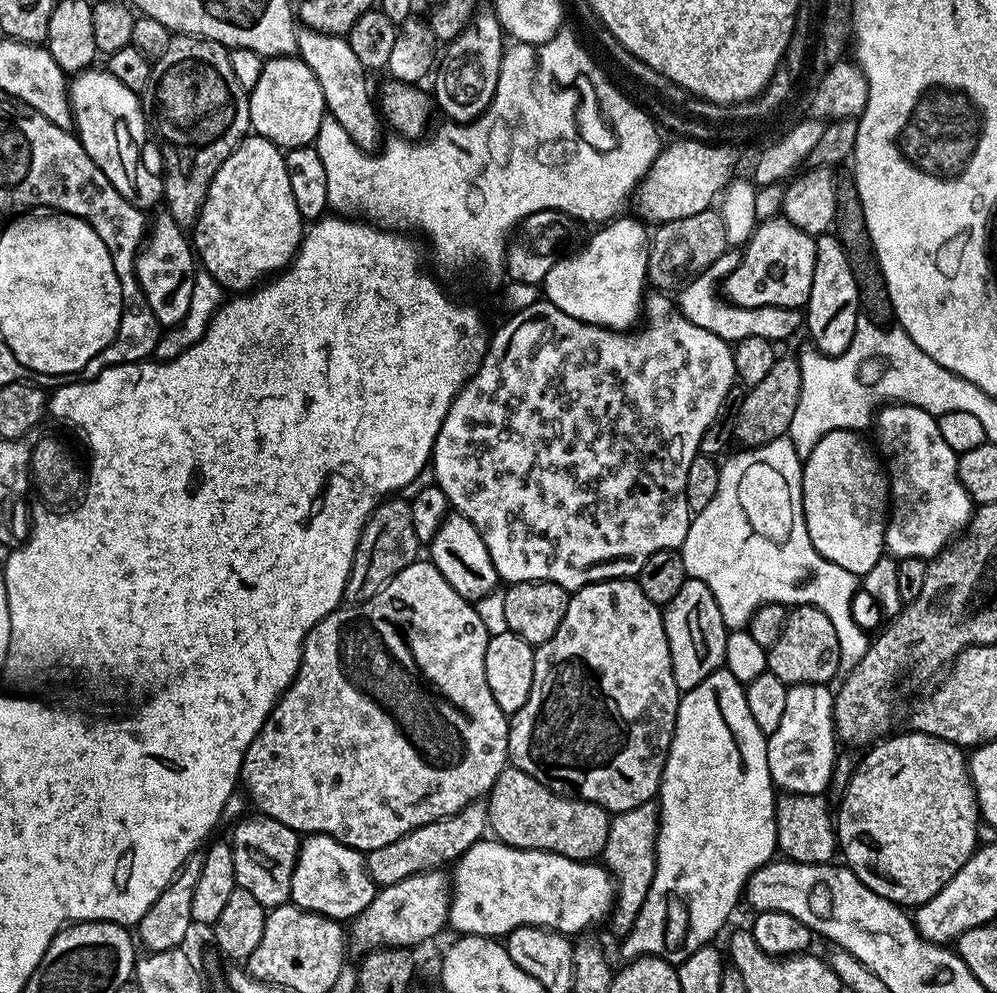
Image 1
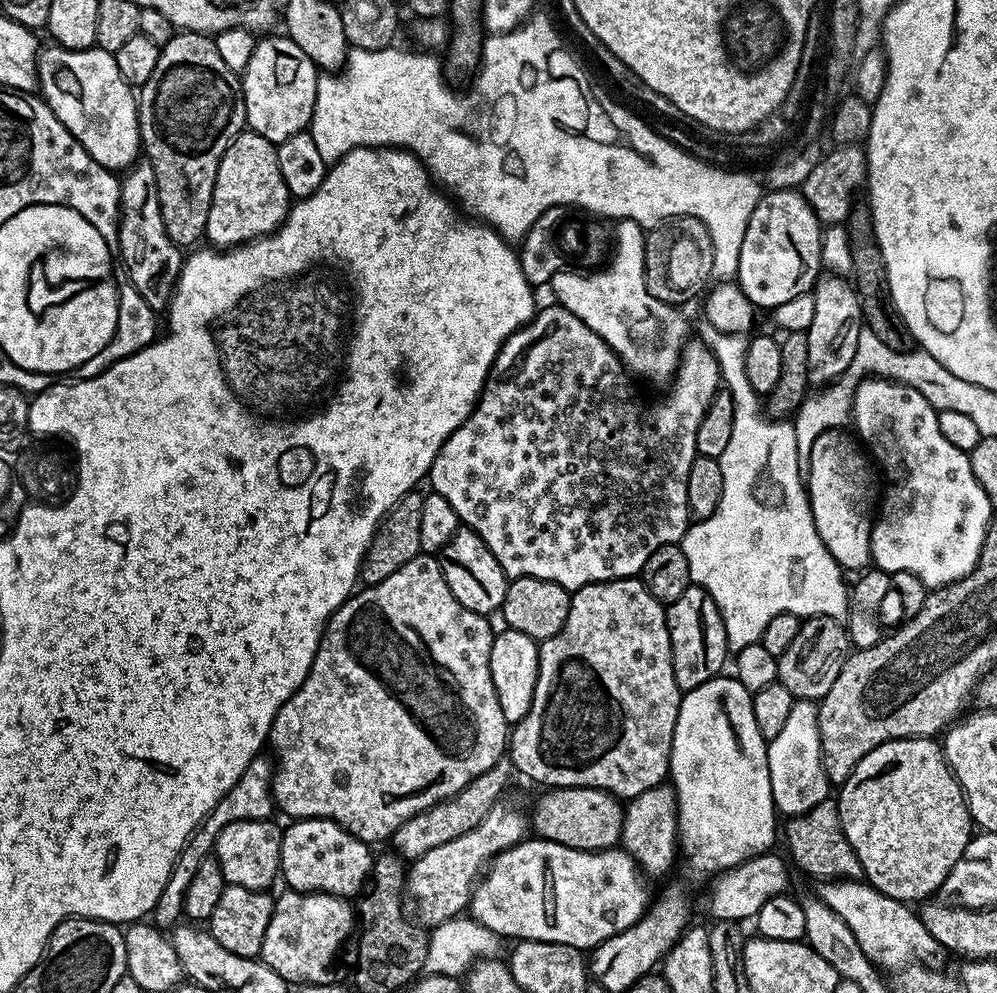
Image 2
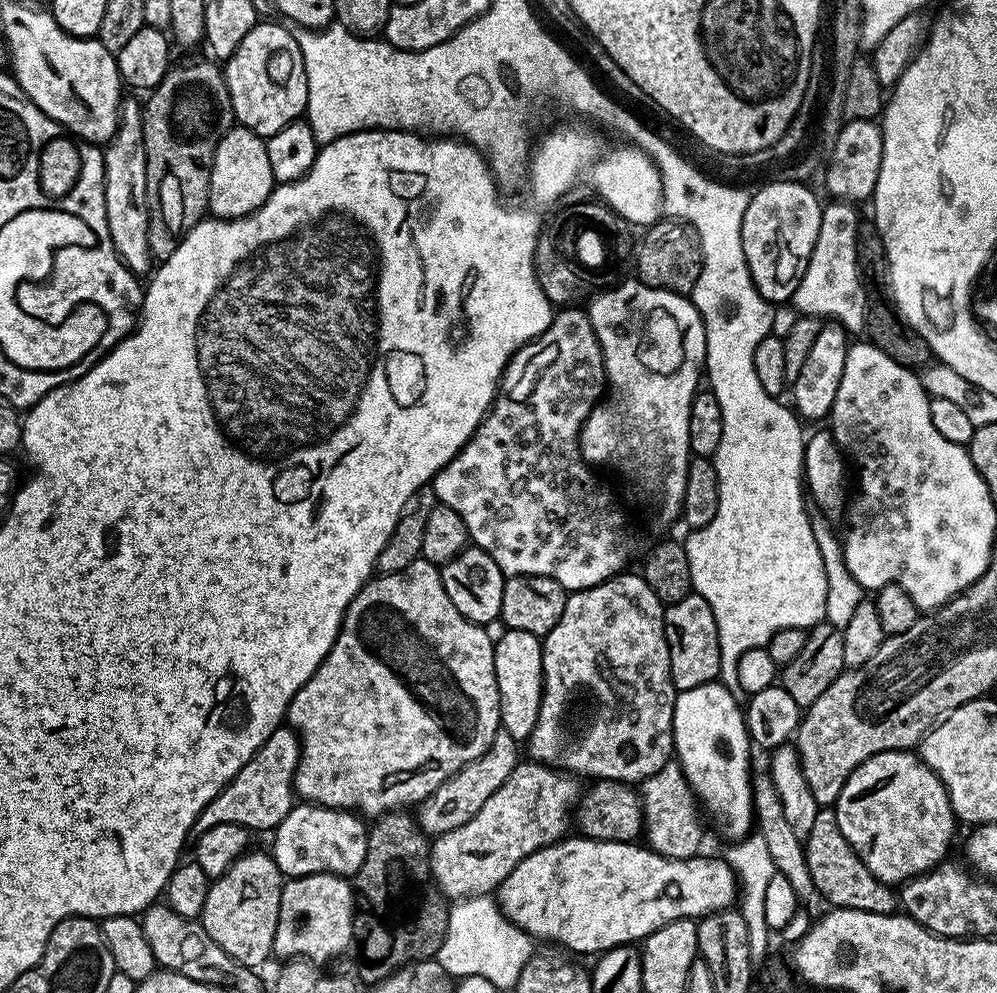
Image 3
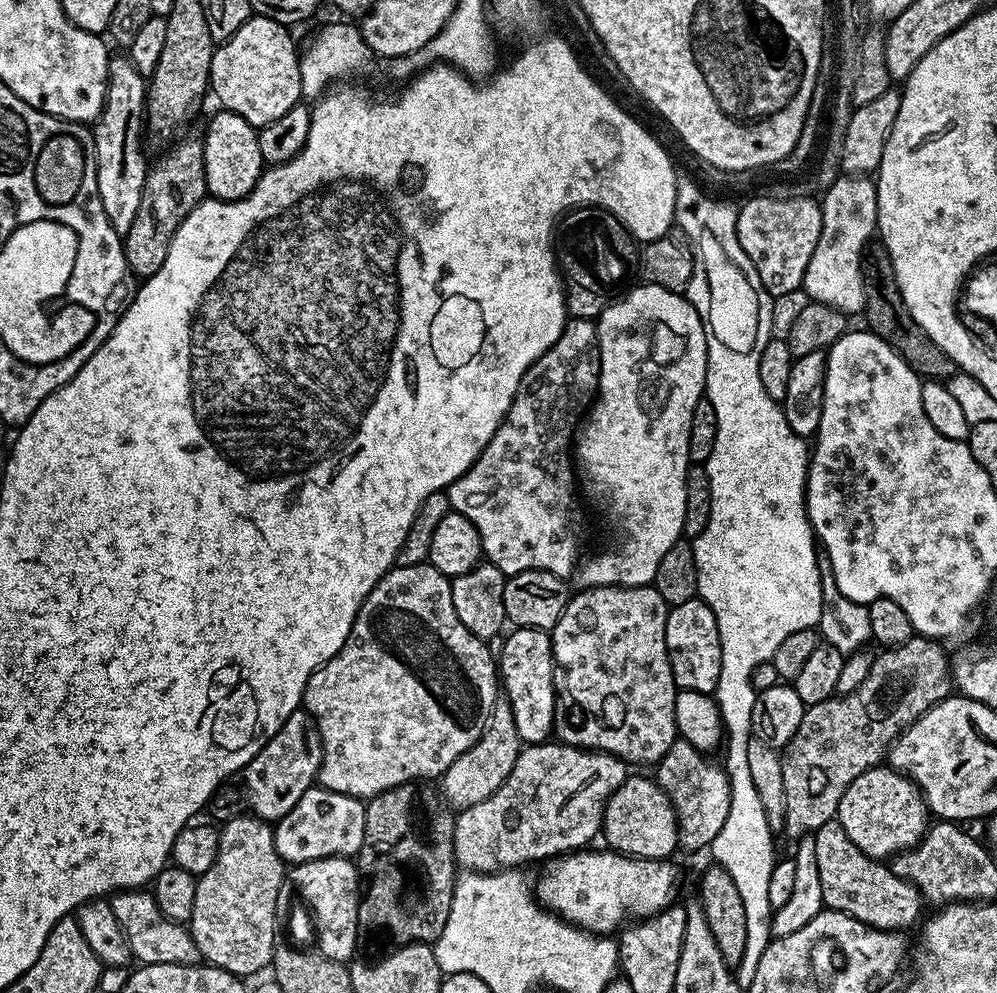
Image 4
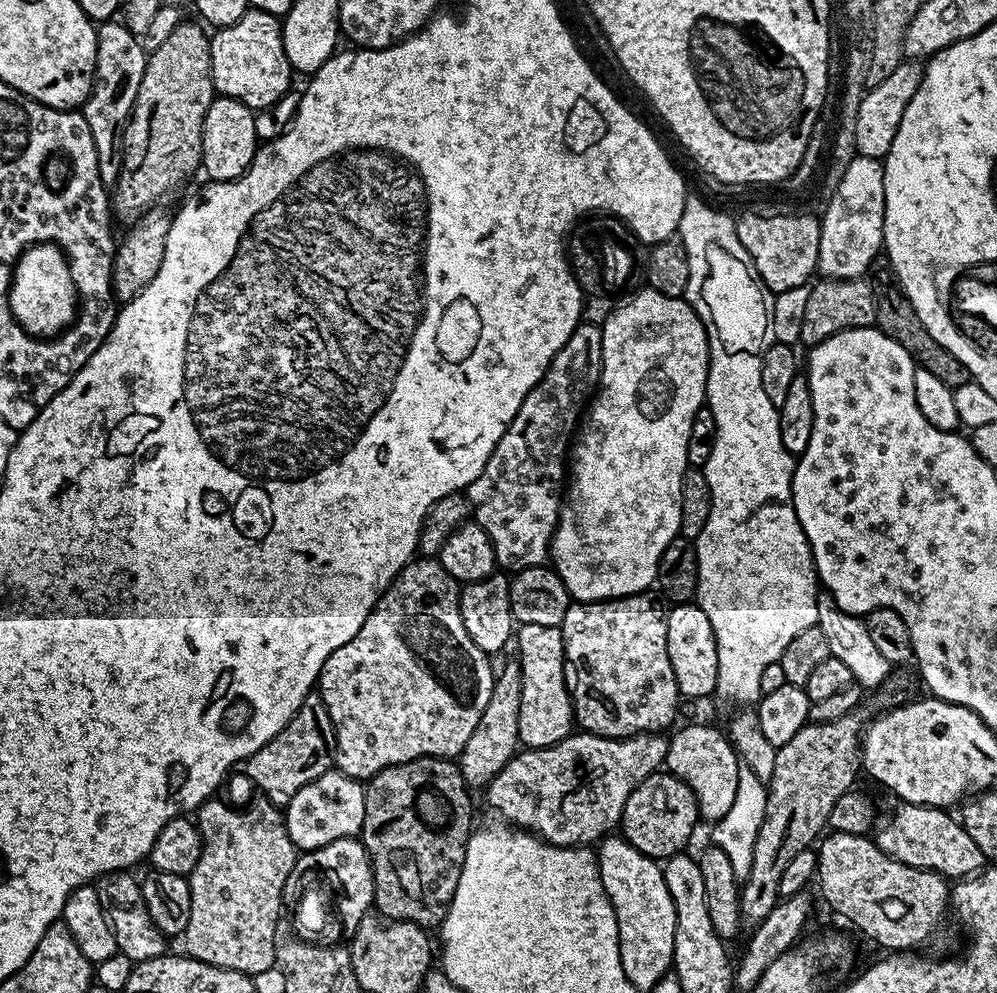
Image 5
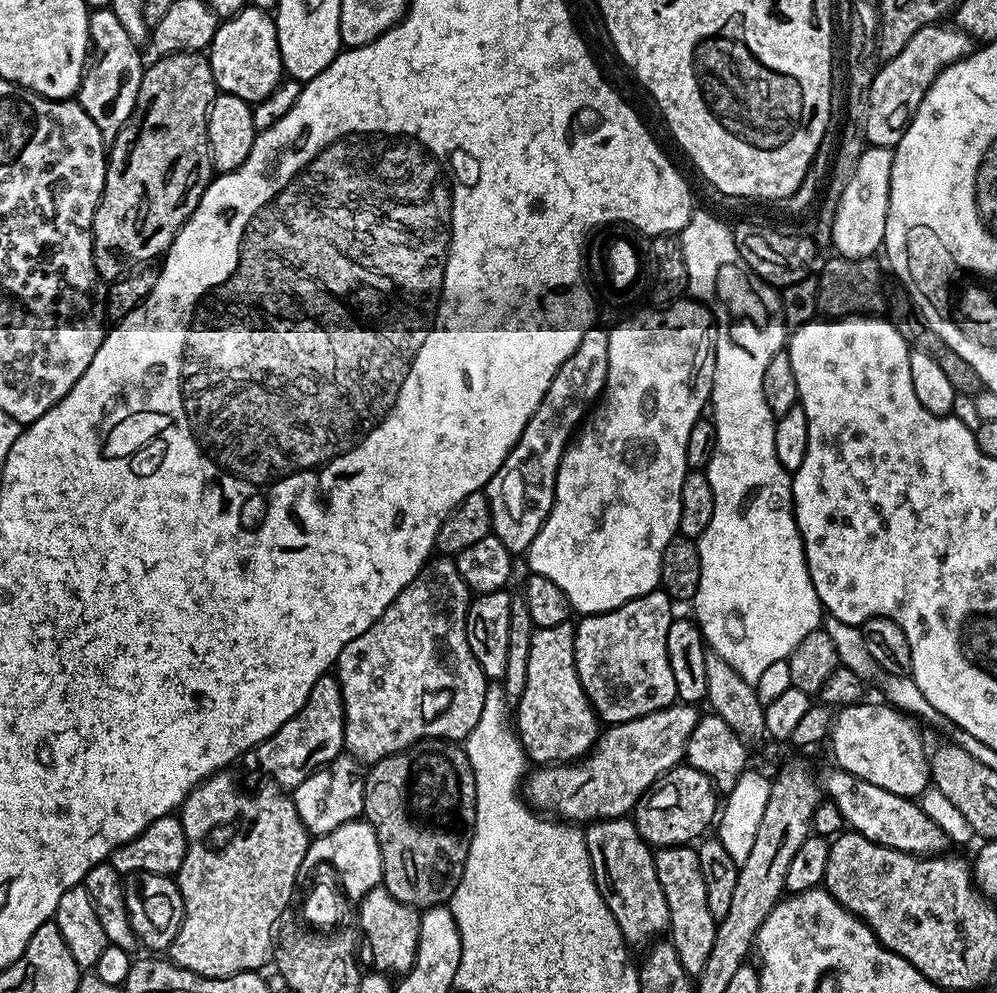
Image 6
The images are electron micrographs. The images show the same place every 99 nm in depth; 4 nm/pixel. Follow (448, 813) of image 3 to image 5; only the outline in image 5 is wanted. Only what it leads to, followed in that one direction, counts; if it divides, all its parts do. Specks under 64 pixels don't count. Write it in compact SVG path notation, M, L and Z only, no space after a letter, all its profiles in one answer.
M509 658L503 675L492 681L490 702L486 702L486 710L482 710L482 718L478 726L474 726L474 734L470 734L470 742L460 751L458 763L464 783L469 789L483 789L489 780L494 779L506 762L510 762L518 751L520 735L518 734L518 714L522 710L522 670L520 661Z

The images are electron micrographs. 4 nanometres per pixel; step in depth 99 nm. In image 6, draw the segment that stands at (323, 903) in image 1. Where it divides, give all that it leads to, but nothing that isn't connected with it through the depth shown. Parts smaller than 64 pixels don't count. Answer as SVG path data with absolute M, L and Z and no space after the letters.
M341 754L317 772L312 772L306 782L291 789L290 795L298 810L298 818L302 818L309 834L313 837L330 834L330 830L338 830L338 826L363 817L365 775L365 765L353 756Z

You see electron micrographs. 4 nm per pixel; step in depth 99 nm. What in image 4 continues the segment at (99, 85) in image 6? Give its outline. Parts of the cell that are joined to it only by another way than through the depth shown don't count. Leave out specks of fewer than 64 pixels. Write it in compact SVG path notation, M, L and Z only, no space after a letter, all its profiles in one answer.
M113 55L108 61L108 83L104 95L104 109L94 121L94 131L90 136L90 144L94 149L96 177L98 178L98 194L102 198L102 210L106 210L106 218L110 226L118 233L130 230L134 222L134 214L138 214L138 202L144 189L144 180L148 177L144 152L140 149L140 132L146 128L146 78L138 70L134 70L134 62L127 55Z

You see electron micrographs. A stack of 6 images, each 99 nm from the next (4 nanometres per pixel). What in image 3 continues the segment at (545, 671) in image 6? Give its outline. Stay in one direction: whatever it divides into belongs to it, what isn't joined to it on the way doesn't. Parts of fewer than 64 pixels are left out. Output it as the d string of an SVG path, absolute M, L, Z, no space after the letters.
M507 629L501 640L495 643L494 670L500 695L500 726L503 732L510 734L517 742L527 741L528 735L538 722L538 710L544 693L544 646L541 637L526 634L526 630Z

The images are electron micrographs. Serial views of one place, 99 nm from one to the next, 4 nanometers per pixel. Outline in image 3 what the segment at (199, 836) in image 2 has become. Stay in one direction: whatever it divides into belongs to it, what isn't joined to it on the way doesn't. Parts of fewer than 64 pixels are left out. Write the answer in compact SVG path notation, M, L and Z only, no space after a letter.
M291 727L275 728L262 746L225 788L198 814L195 831L210 830L219 824L242 824L264 832L275 830L294 806L296 767L300 761L300 737Z

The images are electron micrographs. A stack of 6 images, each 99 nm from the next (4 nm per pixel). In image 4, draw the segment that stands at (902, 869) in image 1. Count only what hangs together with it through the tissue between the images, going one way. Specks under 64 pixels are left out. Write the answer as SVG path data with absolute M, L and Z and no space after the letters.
M877 766L858 774L842 794L835 819L858 850L881 862L915 848L930 827L930 813L920 789L891 766Z

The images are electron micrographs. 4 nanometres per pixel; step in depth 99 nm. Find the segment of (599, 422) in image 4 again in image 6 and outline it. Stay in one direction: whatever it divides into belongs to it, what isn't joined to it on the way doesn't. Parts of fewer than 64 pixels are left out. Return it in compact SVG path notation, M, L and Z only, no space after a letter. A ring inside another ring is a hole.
M681 298L671 301L670 306L652 306L649 312L640 312L637 316L632 316L629 320L621 319L619 322L611 325L607 329L608 333L608 377L604 383L603 393L598 403L591 409L591 412L587 415L587 418L579 425L578 431L573 435L569 445L564 449L564 456L560 459L560 465L558 466L558 474L556 475L556 489L554 490L554 502L552 503L552 509L550 514L546 518L544 525L538 530L538 534L534 538L534 542L530 542L526 553L526 559L528 564L532 567L531 571L537 576L542 578L550 578L550 582L554 582L554 586L558 586L558 590L562 590L562 594L566 594L568 599L568 607L573 613L580 616L593 616L599 612L609 612L614 610L618 606L622 606L626 602L630 602L634 598L638 598L642 594L650 594L657 591L660 583L660 567L662 566L662 554L666 550L668 543L672 541L673 536L677 535L680 527L680 495L682 494L682 482L684 481L684 475L690 470L688 463L686 462L686 442L690 442L690 430L694 426L696 420L701 419L703 410L705 411L706 405L709 403L712 394L712 375L714 374L714 366L716 365L716 349L714 347L714 332L713 324L714 317L706 304L701 304L691 298ZM674 319L680 323L680 328L684 332L668 332L668 320Z

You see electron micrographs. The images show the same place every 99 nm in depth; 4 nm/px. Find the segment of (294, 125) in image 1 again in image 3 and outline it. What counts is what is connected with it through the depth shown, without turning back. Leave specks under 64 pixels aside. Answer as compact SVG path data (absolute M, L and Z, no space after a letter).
M258 22L223 65L235 123L265 138L278 134L308 111L304 55L295 35L280 24Z

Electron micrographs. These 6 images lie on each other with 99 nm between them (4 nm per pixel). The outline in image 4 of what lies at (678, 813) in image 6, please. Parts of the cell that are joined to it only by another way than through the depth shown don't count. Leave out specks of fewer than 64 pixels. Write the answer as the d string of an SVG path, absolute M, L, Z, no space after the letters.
M629 775L628 779L622 782L622 786L618 786L618 790L614 790L614 794L610 794L610 798L604 807L604 826L602 829L602 840L605 840L607 847L613 852L621 852L623 856L631 856L638 860L667 860L673 854L672 851L677 851L678 848L678 829L676 826L676 813L672 811L672 802L668 795L664 793L663 788L656 783L655 779L644 776Z

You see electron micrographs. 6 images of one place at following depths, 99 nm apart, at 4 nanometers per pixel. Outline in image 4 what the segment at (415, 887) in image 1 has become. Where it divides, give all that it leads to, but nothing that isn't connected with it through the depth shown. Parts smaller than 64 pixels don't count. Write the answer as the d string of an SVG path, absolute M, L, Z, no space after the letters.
M559 742L521 747L518 762L514 762L514 770L510 770L506 782L502 782L490 798L455 813L452 841L457 865L469 873L491 874L524 866L520 864L528 864L531 860L547 862L566 852L587 849L591 845L588 843L601 835L604 807L610 794L614 794L629 775L629 765L609 752L593 752L591 748L576 748L573 744Z

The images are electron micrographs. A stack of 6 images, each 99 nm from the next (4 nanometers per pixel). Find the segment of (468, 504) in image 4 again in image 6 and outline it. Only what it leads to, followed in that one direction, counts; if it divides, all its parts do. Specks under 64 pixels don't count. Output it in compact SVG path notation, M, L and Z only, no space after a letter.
M593 326L586 330L586 334L582 334L582 342L578 342L578 350L574 350L574 354L570 354L570 358L566 358L566 362L562 362L562 366L558 370L558 374L554 374L554 378L550 382L550 386L546 390L546 394L542 398L542 402L538 406L538 410L534 410L534 414L530 418L530 422L526 422L526 426L522 430L522 434L518 438L518 442L510 450L508 457L502 462L502 466L490 478L490 482L485 484L482 491L488 497L488 505L490 506L490 518L492 519L491 535L497 536L502 542L502 546L506 546L506 550L513 554L527 553L530 542L534 542L534 538L538 534L538 530L546 522L546 518L552 509L554 502L554 490L556 489L556 475L558 474L558 466L560 459L564 456L564 449L568 447L574 433L577 431L578 425L585 419L586 413L599 401L603 390L604 383L608 377L608 333L603 327Z

